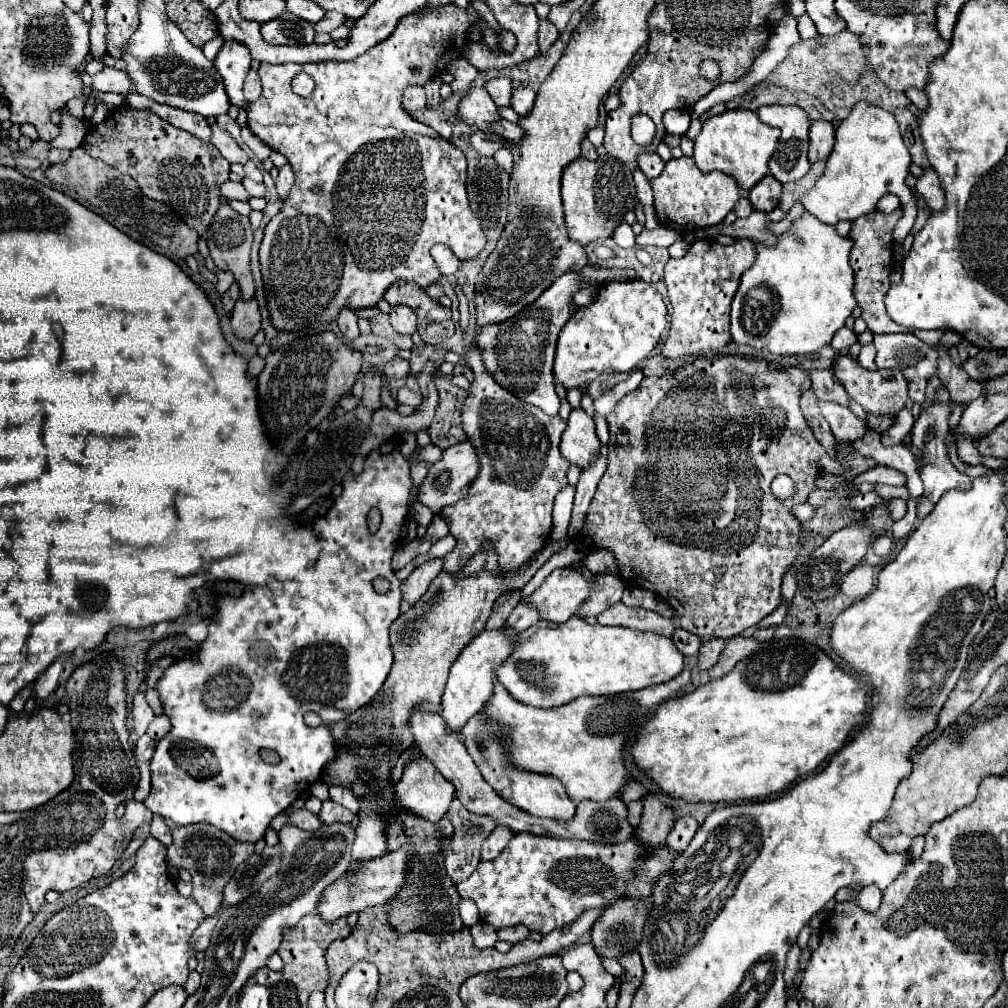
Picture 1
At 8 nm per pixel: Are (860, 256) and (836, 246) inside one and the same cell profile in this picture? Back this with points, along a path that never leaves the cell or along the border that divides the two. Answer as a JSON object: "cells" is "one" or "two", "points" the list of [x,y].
{"cells":"two","points":[[848,237],[852,240],[853,243],[853,247],[851,248],[849,256],[849,264],[853,269],[853,292],[858,306]]}

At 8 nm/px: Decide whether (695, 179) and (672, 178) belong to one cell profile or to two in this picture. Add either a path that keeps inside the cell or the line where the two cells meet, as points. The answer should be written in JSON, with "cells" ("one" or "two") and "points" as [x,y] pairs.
{"cells":"one","points":[[683,178]]}

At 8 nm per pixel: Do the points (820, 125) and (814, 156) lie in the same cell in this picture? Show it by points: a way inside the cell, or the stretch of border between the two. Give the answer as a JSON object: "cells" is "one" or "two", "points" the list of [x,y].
{"cells":"one","points":[[813,153]]}

